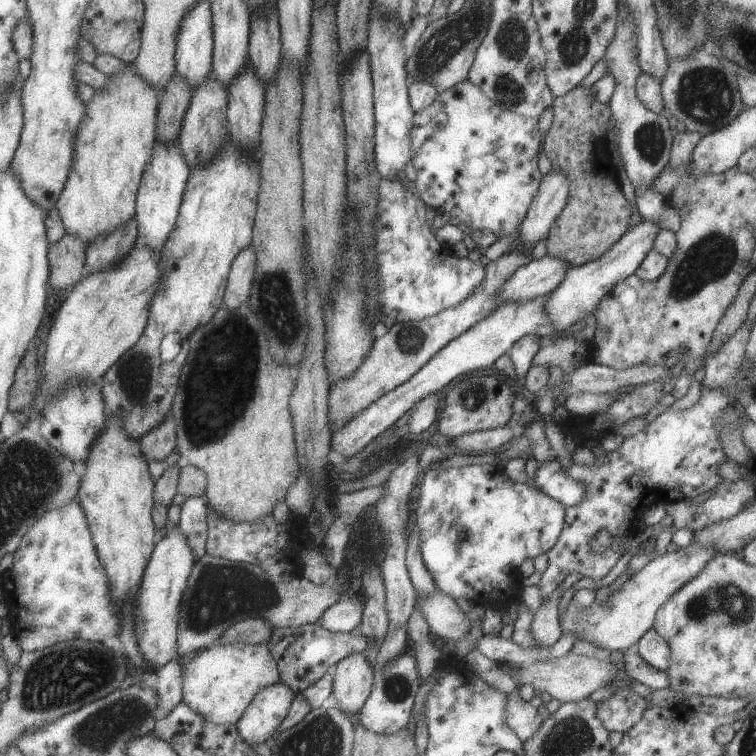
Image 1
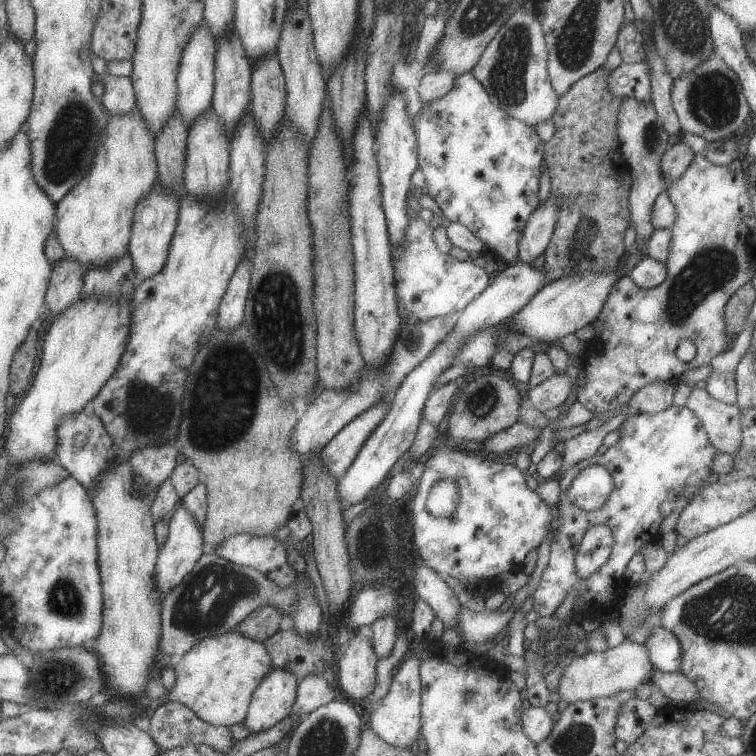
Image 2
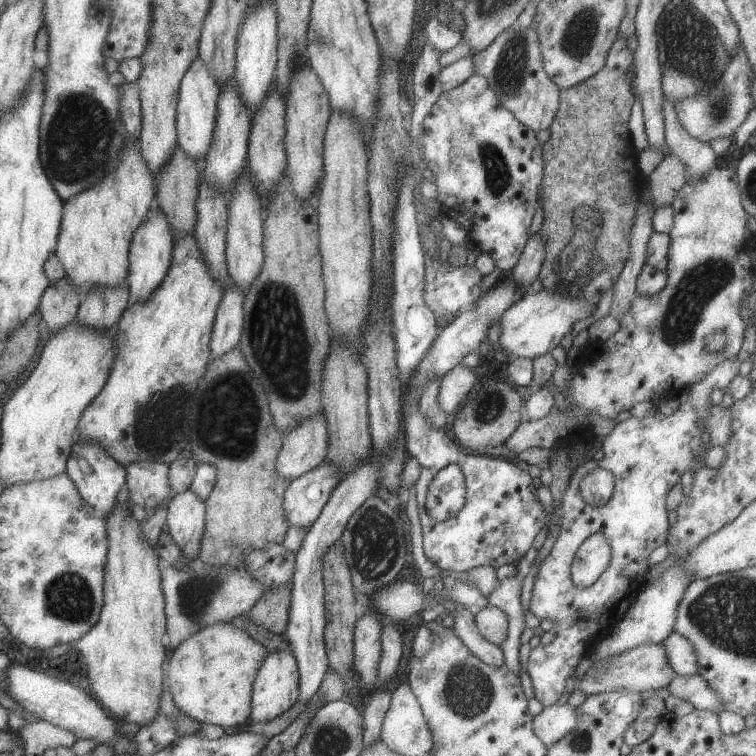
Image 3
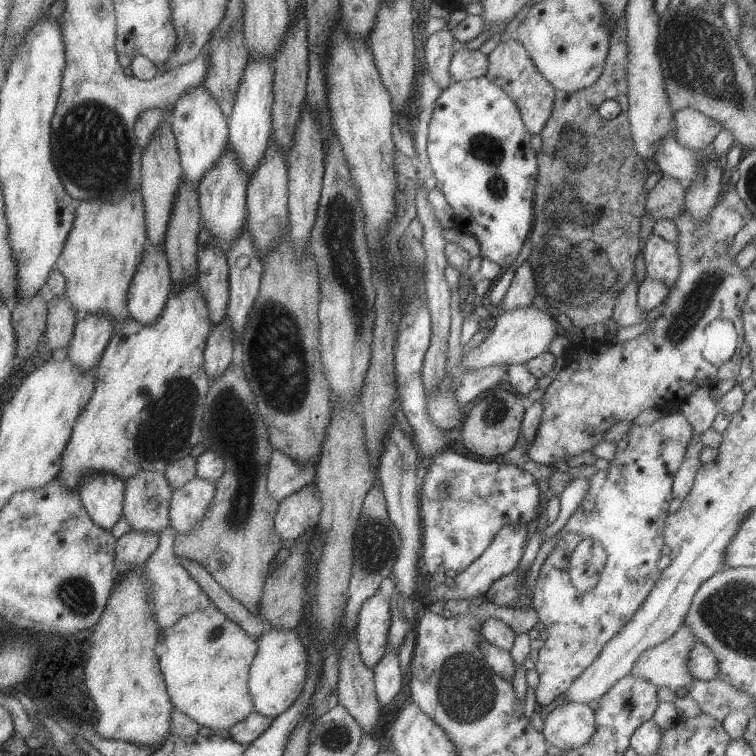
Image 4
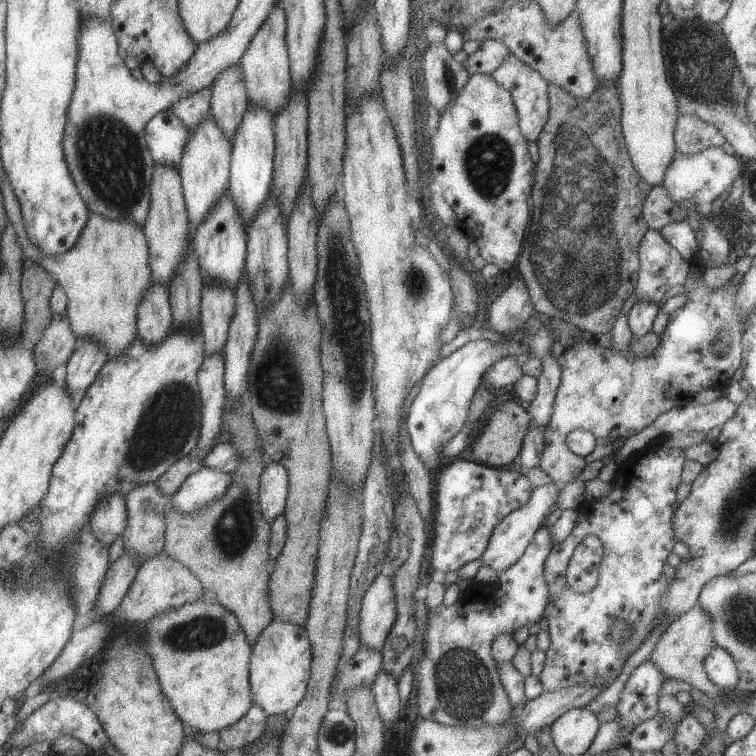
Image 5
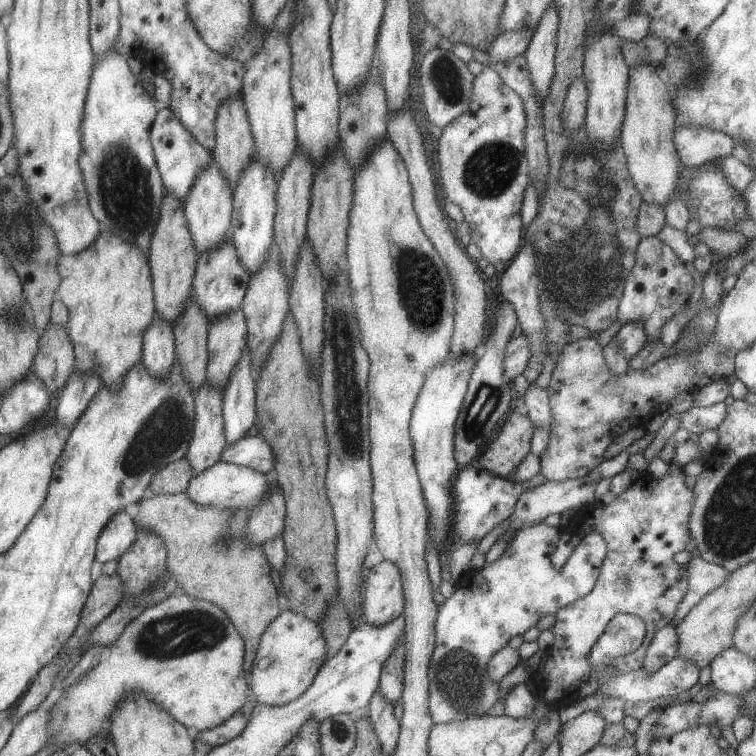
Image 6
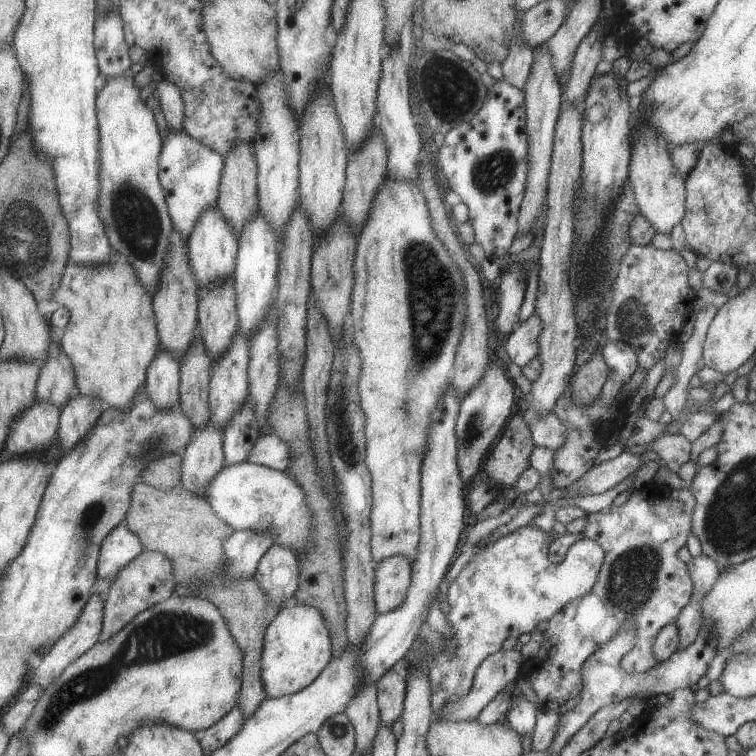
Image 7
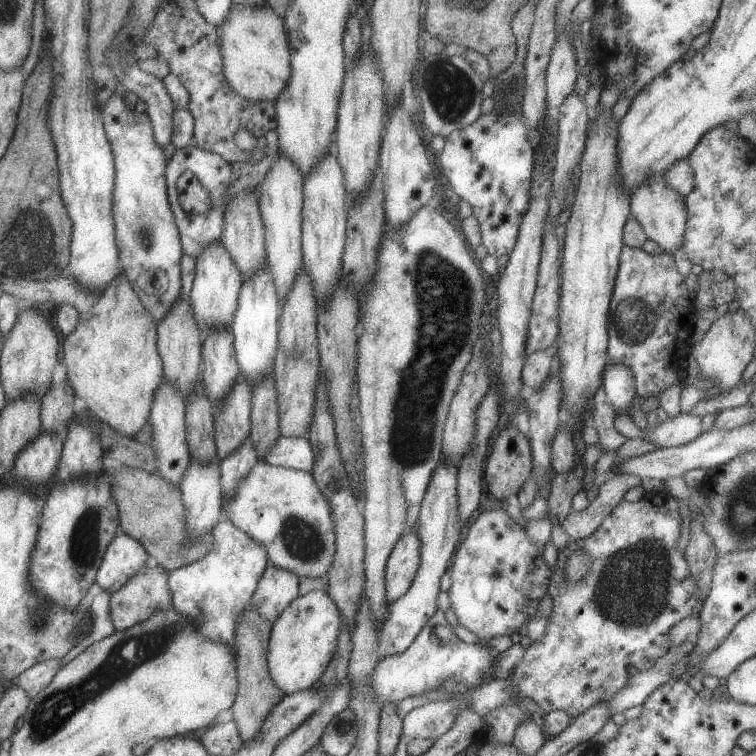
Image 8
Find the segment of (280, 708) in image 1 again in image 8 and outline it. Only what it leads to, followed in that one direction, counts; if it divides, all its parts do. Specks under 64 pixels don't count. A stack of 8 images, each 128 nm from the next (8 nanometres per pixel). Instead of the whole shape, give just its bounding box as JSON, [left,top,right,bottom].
[267,591,342,695]

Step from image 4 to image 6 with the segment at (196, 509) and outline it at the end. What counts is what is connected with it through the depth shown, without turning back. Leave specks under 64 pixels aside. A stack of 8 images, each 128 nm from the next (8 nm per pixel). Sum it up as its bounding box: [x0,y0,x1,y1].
[184,461,271,511]

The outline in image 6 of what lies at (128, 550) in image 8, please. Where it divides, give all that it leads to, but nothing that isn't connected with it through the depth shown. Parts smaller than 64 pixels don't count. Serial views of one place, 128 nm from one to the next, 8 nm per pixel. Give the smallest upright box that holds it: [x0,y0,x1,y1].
[94,509,136,564]

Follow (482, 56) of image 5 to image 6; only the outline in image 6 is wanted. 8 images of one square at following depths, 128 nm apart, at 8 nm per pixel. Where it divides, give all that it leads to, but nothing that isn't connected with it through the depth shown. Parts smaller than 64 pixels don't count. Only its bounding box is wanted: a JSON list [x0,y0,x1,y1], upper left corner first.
[485,30,534,64]

